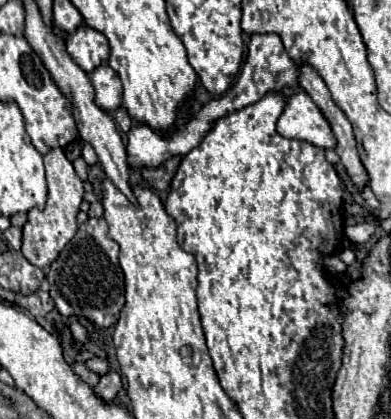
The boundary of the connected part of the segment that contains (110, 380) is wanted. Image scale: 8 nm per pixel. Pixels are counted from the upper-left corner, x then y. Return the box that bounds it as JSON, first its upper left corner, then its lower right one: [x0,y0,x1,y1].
[93,372,121,402]

